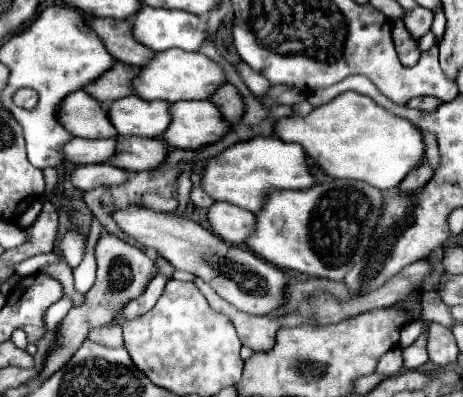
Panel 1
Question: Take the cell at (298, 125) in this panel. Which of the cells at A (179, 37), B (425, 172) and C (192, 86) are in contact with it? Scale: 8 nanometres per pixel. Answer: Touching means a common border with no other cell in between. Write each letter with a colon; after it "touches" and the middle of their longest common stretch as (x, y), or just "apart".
A: apart
B: touches (410, 171)
C: apart

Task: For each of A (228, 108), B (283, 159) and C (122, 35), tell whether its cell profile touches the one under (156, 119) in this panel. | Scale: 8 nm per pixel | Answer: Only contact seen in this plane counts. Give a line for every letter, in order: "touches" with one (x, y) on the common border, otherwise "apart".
A: apart
B: apart
C: apart

